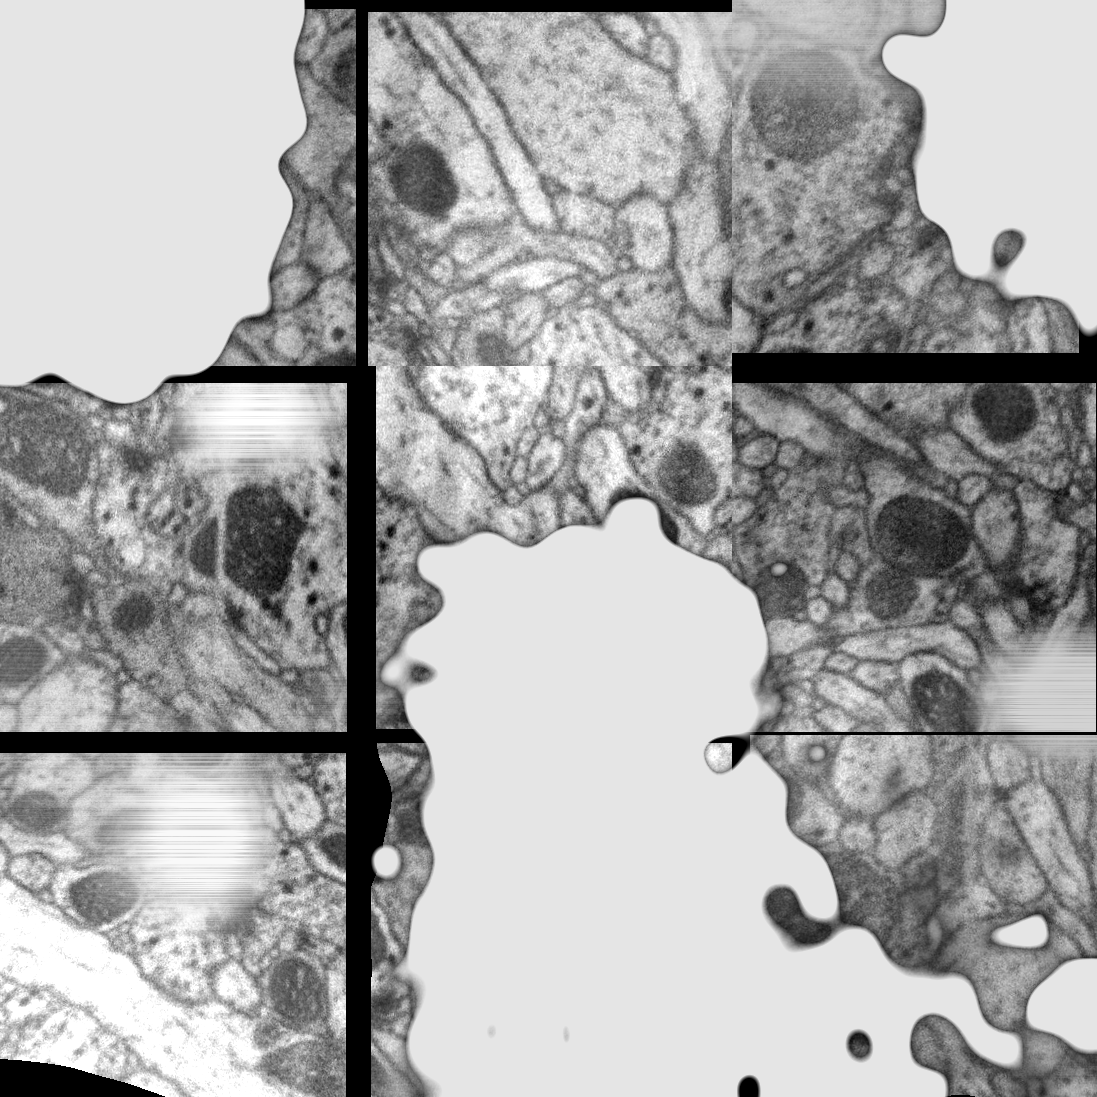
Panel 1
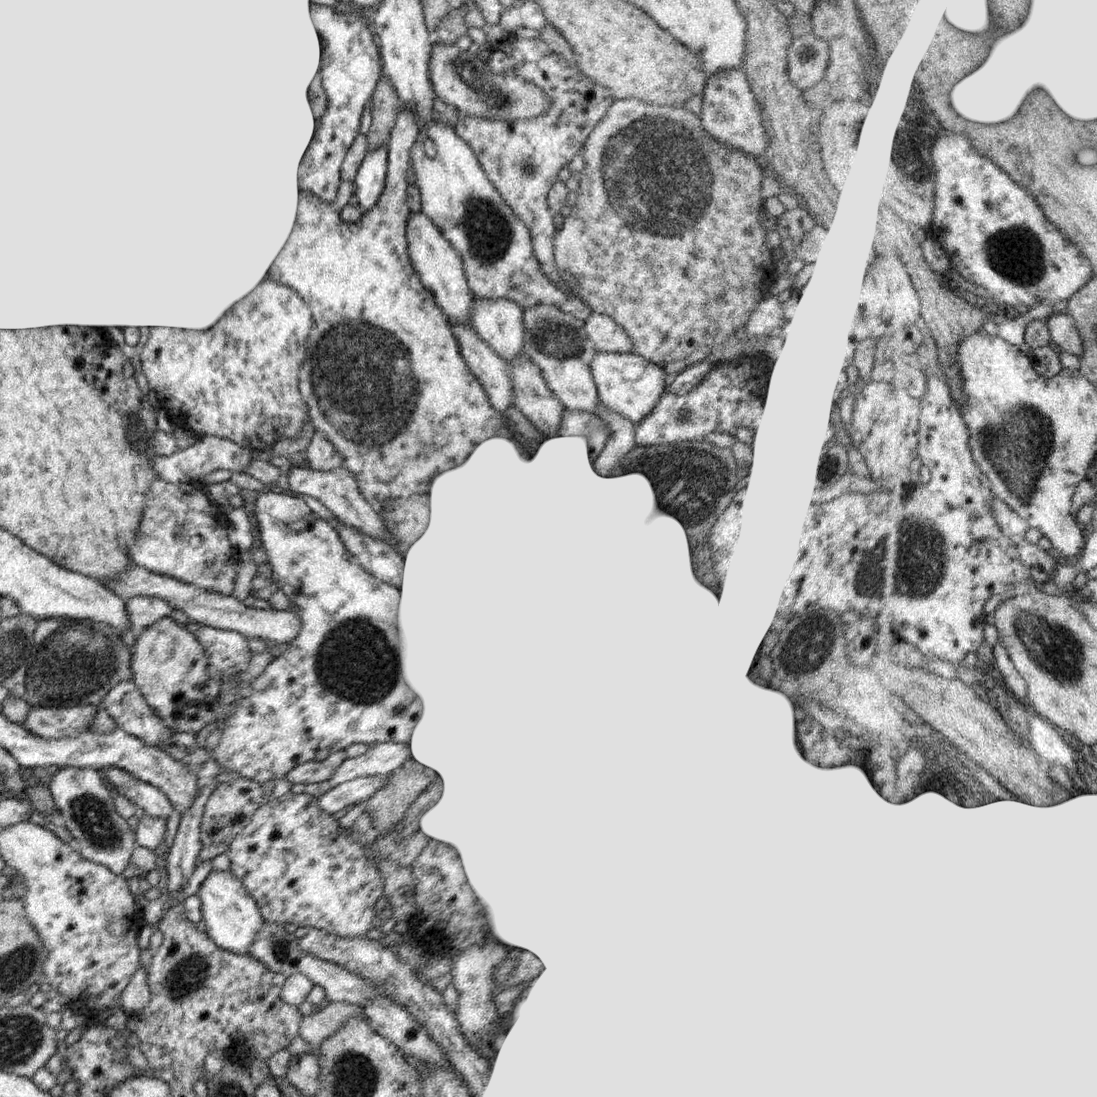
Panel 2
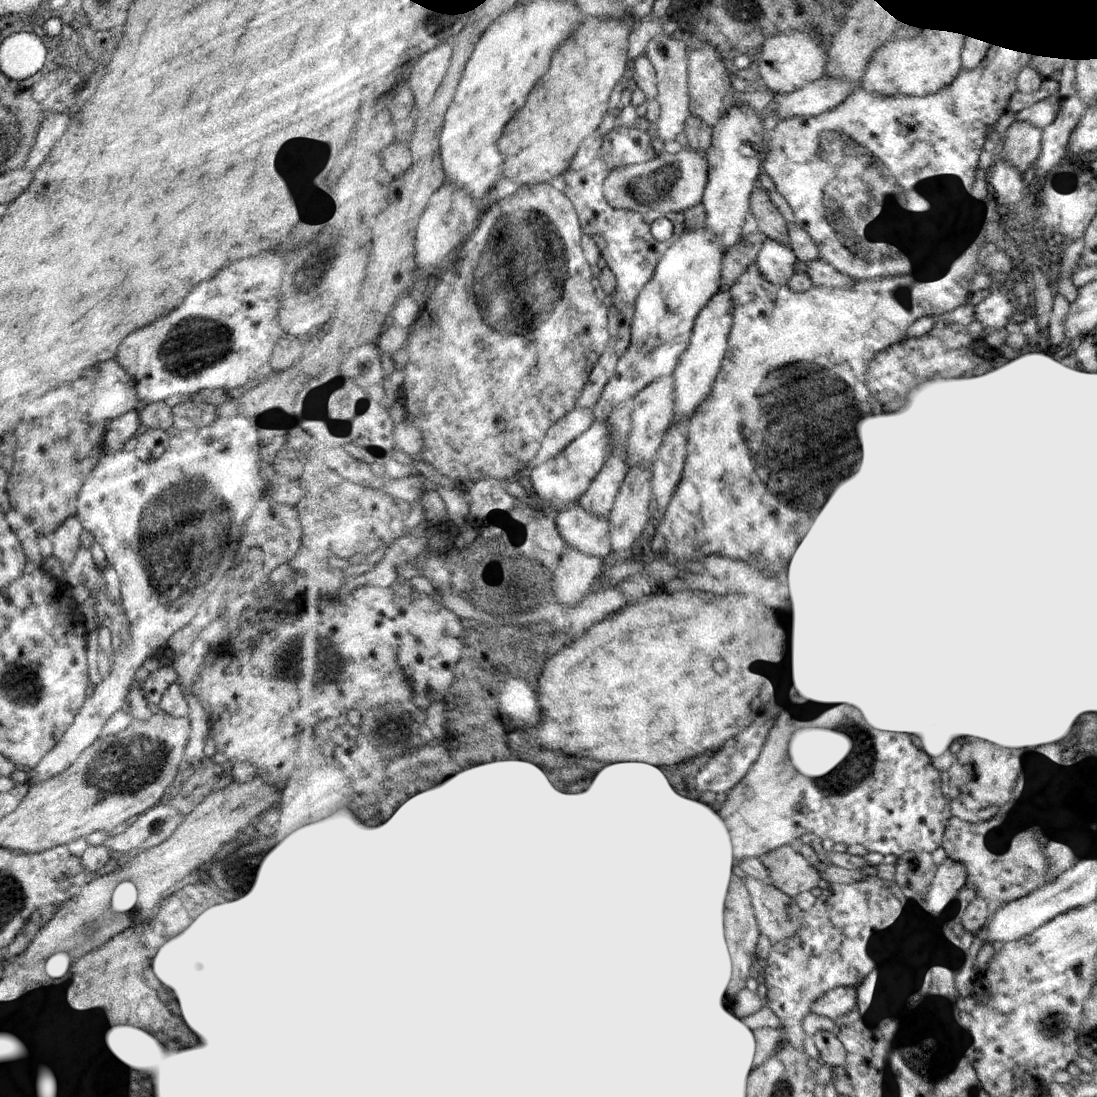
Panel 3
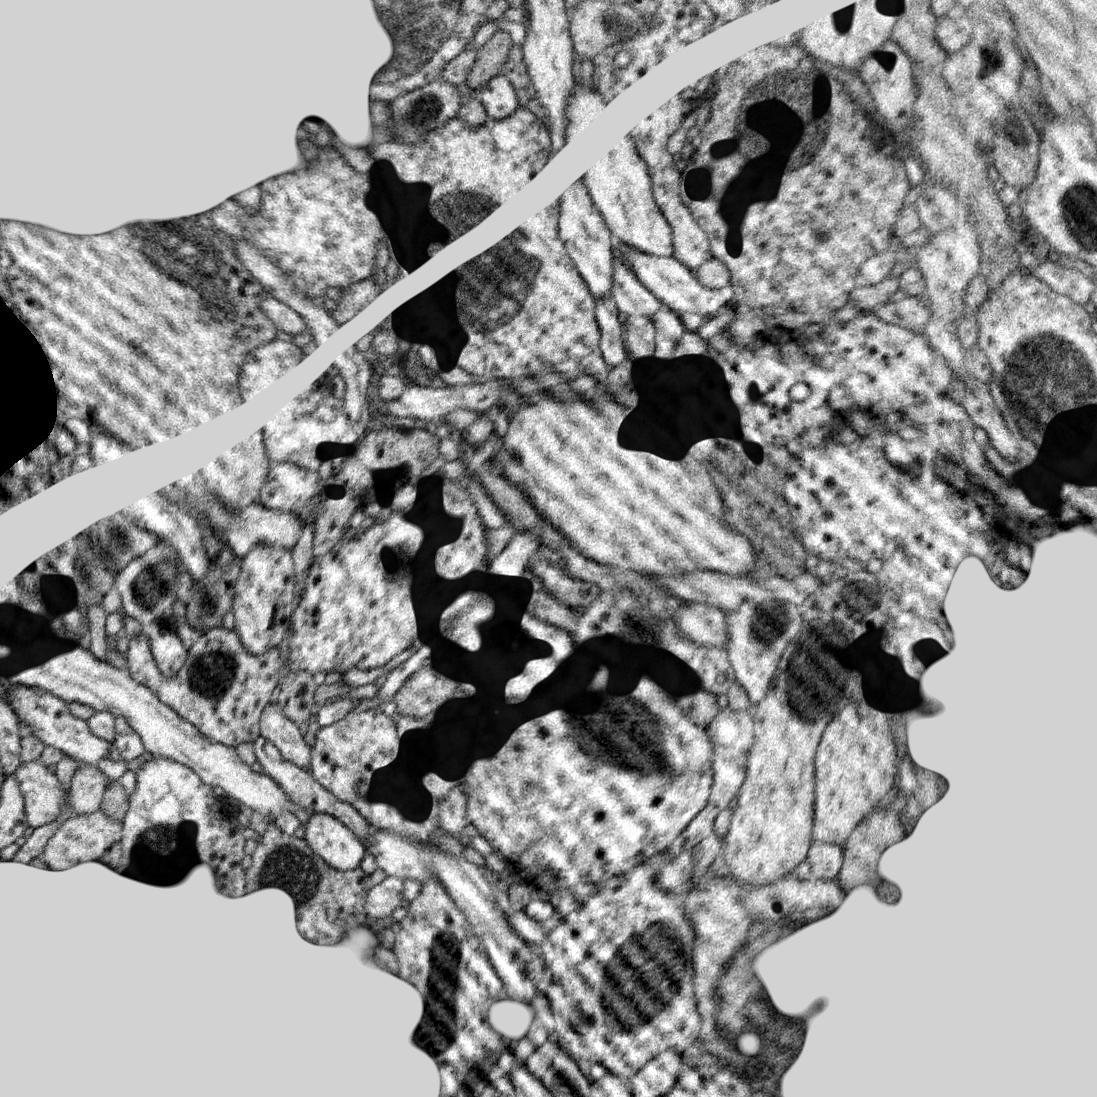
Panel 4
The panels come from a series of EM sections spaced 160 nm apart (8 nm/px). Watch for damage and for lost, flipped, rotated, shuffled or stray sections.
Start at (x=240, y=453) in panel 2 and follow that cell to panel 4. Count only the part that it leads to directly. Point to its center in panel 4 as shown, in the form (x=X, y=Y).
(x=495, y=285)

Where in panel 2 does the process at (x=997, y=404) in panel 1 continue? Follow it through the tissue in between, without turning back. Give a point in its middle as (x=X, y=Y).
(x=182, y=536)

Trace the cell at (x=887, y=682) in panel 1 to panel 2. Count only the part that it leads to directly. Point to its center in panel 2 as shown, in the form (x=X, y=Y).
(x=10, y=812)

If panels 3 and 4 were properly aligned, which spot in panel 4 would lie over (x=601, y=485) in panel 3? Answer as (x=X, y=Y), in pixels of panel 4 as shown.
(x=658, y=310)

